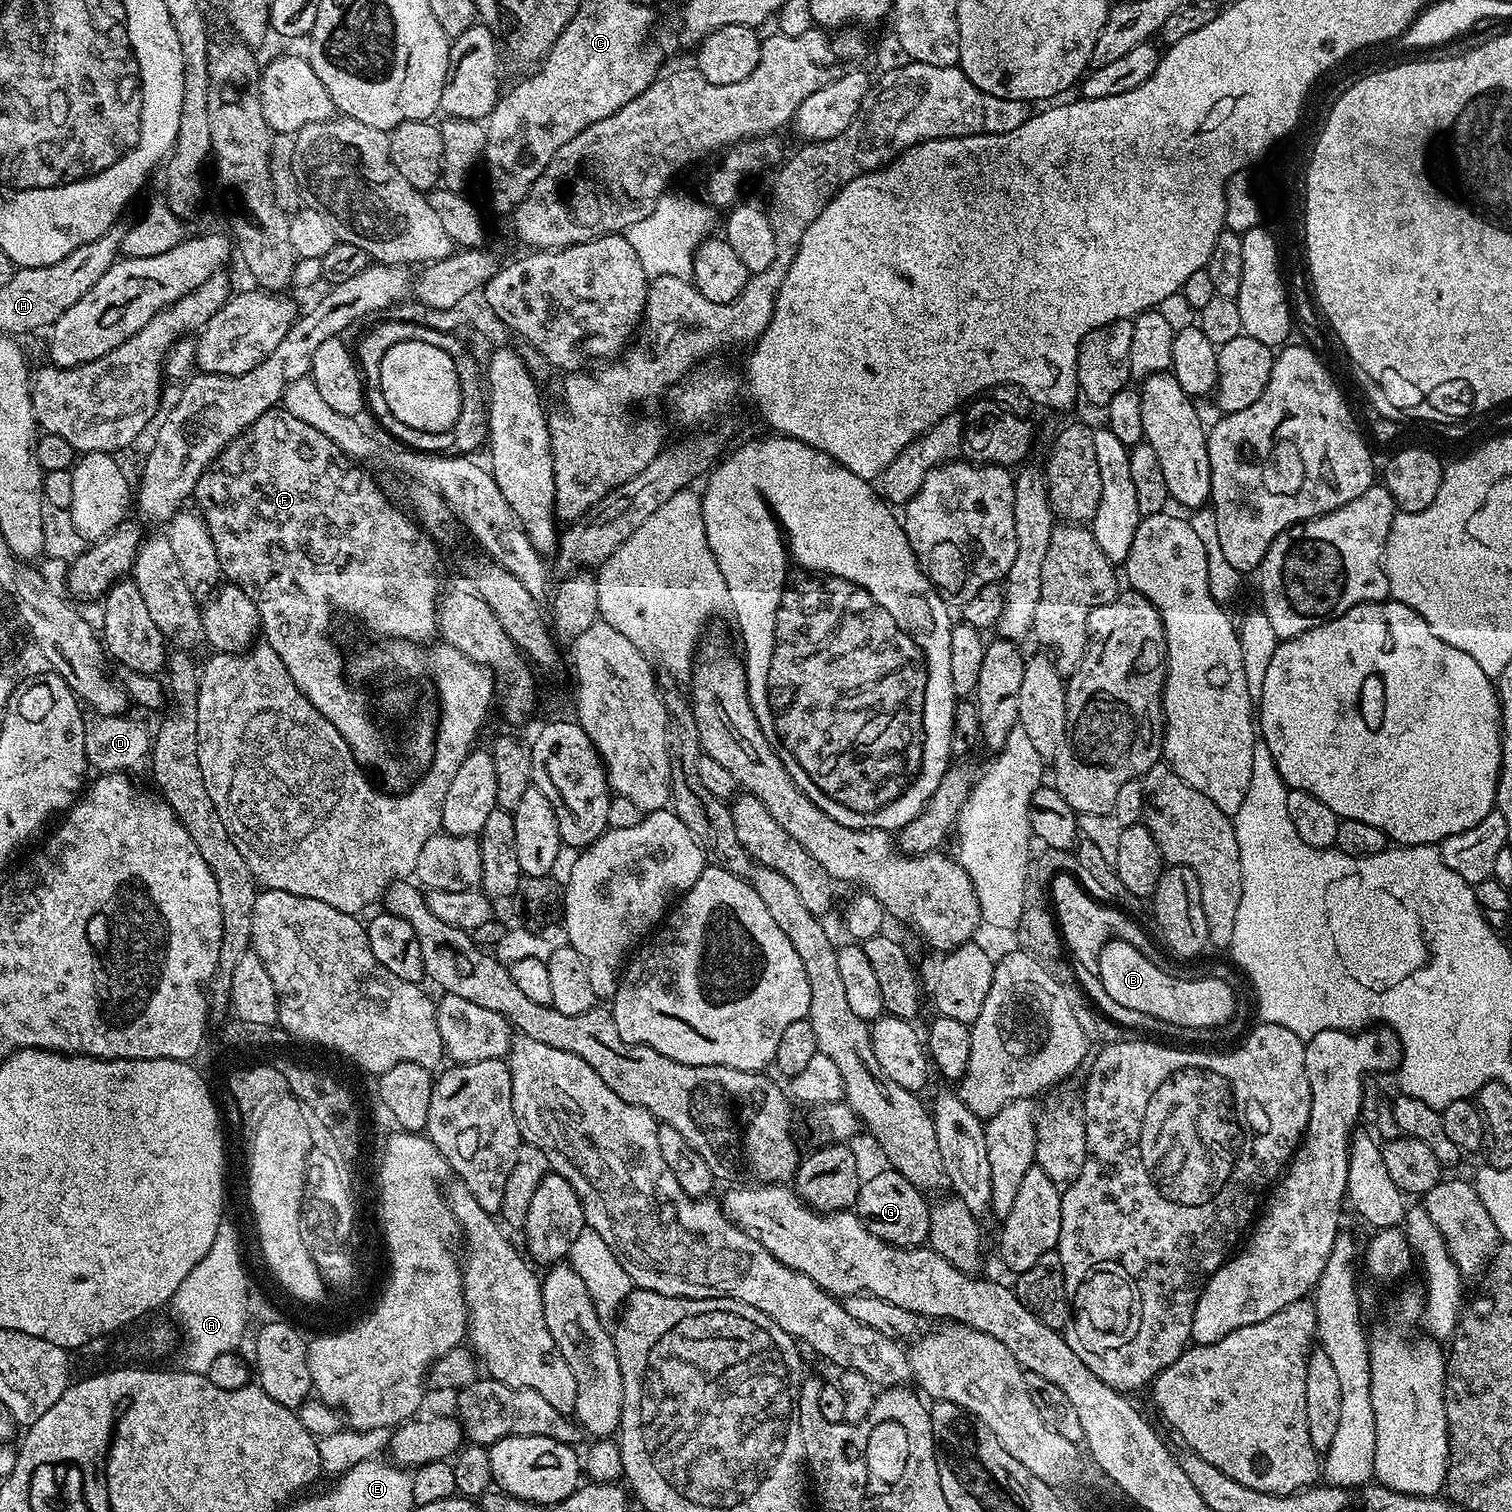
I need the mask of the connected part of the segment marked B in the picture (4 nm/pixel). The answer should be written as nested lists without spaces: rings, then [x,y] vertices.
[[[1112,940],[1102,950],[1095,970],[1095,975],[1100,976],[1100,984],[1104,987],[1103,995],[1127,1009],[1138,1010],[1141,1014],[1148,1014],[1152,1018],[1160,1019],[1165,1026],[1172,1027],[1173,1024],[1176,1028],[1220,1028],[1228,1019],[1237,1015],[1237,998],[1226,982],[1212,977],[1193,979],[1188,974],[1171,976],[1170,973],[1163,972],[1155,964],[1156,962],[1153,957],[1142,954],[1142,950],[1130,946],[1130,942]]]

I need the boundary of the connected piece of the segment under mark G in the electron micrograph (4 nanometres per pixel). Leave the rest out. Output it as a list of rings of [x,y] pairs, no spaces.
[[[887,1170],[876,1172],[860,1185],[860,1193],[854,1209],[860,1221],[879,1240],[892,1244],[895,1248],[919,1248],[930,1234],[930,1204],[927,1204],[925,1193],[919,1192],[901,1172]]]

